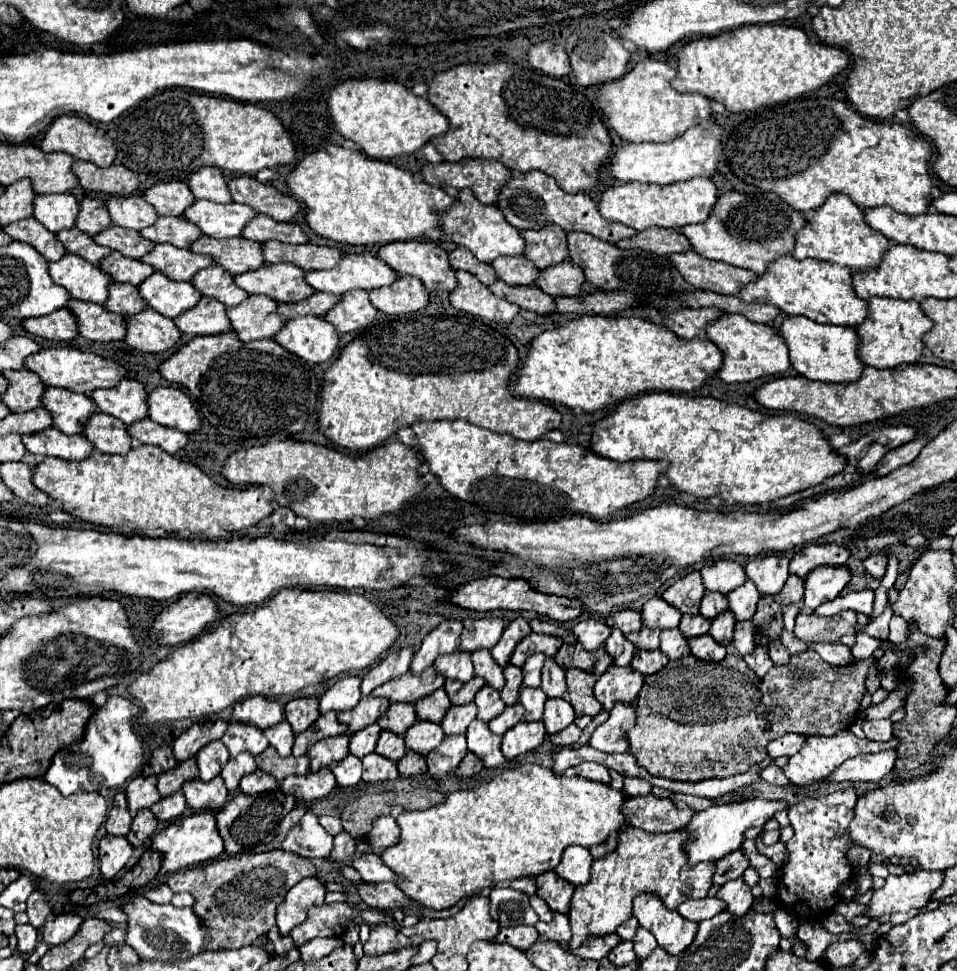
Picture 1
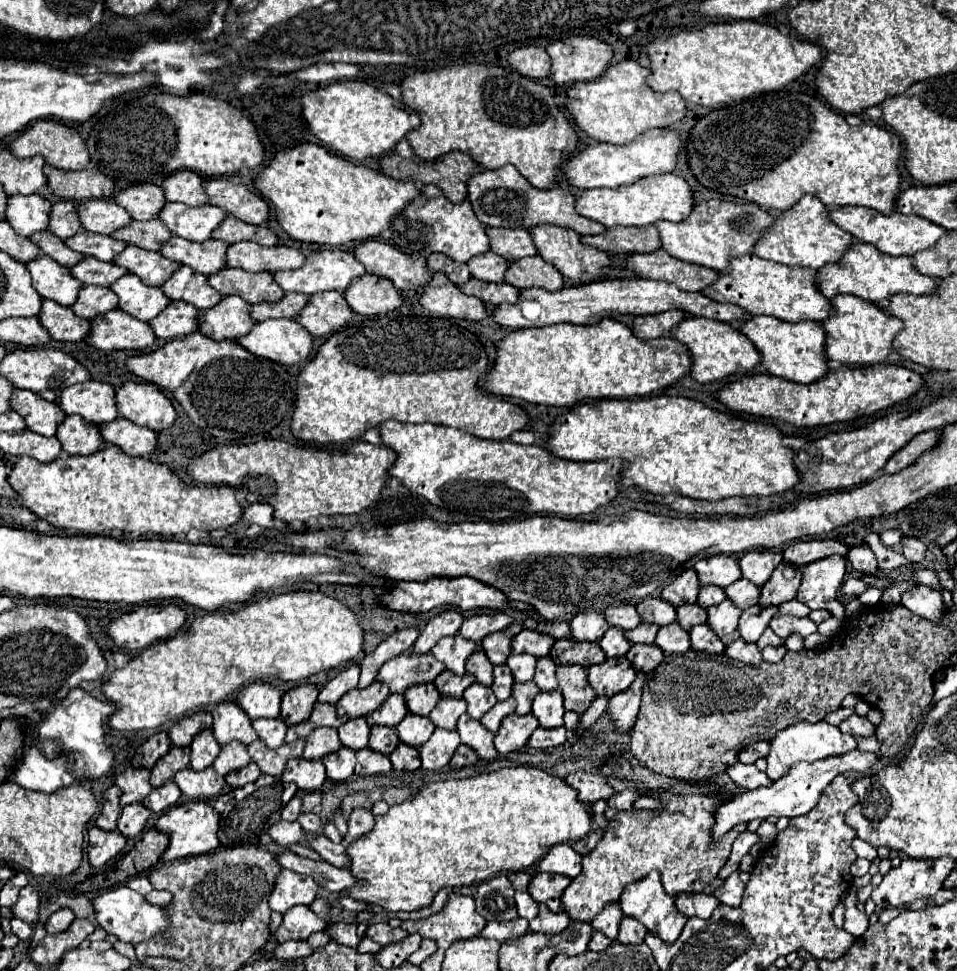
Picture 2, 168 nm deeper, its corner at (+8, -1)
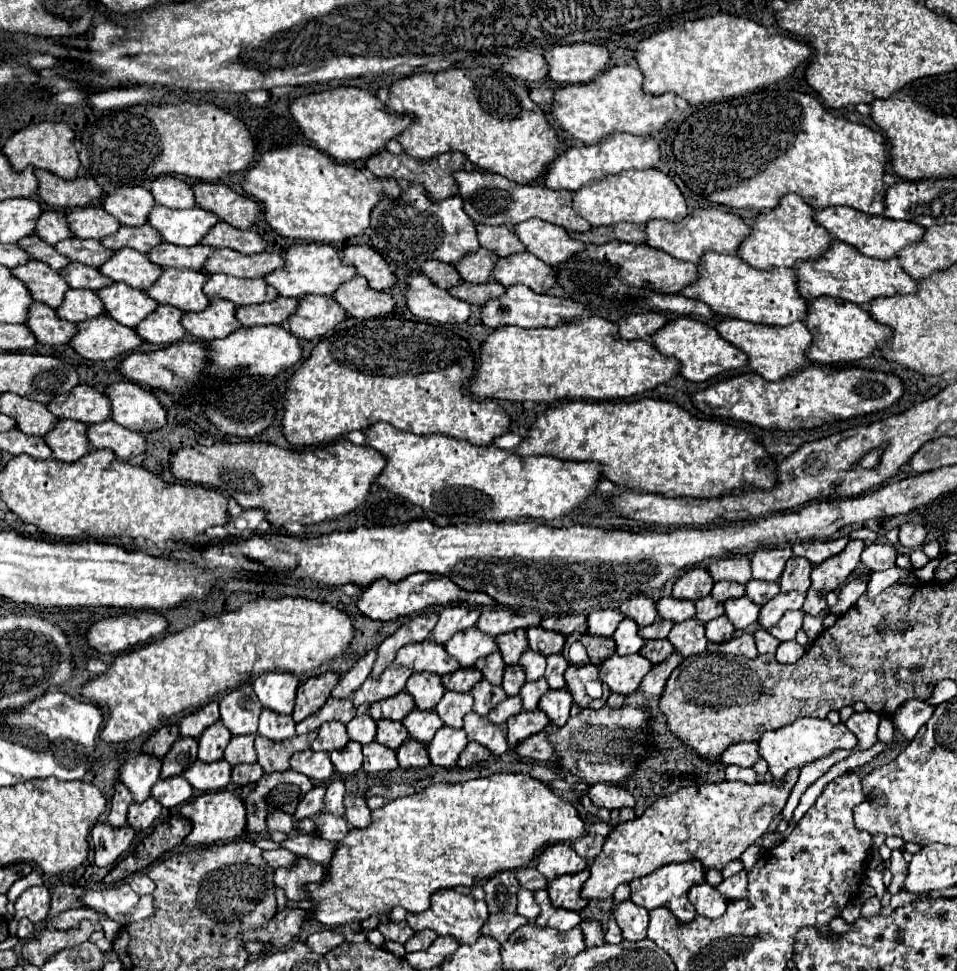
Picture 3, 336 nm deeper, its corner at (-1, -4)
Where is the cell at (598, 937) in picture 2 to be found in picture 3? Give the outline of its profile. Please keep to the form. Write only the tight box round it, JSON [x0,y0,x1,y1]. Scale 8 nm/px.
[580,920,604,946]

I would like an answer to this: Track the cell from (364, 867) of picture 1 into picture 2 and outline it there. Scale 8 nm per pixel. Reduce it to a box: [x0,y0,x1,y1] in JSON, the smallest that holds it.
[307,835,349,867]

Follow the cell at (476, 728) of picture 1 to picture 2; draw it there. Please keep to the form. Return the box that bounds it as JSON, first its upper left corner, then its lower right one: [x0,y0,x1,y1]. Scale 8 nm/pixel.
[457,713,497,759]

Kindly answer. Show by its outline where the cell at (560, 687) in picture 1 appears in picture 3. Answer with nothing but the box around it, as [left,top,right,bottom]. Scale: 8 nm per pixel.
[544,654,568,688]

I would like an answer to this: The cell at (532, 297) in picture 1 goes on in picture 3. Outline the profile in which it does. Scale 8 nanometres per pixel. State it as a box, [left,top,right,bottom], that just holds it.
[450,280,506,304]

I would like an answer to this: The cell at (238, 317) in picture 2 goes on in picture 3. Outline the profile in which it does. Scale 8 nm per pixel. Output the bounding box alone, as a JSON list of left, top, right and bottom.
[182,300,242,342]

